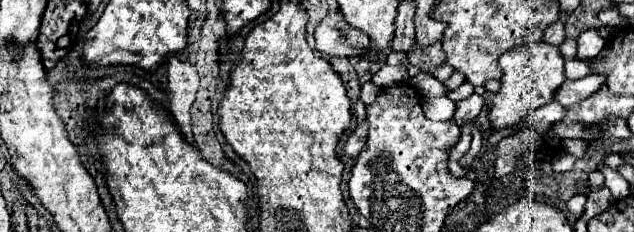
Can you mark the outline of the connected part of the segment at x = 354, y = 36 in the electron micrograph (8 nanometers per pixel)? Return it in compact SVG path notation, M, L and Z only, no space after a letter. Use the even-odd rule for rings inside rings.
M324 17L314 31L316 49L330 57L360 57L368 51L368 37L344 23L342 17Z

